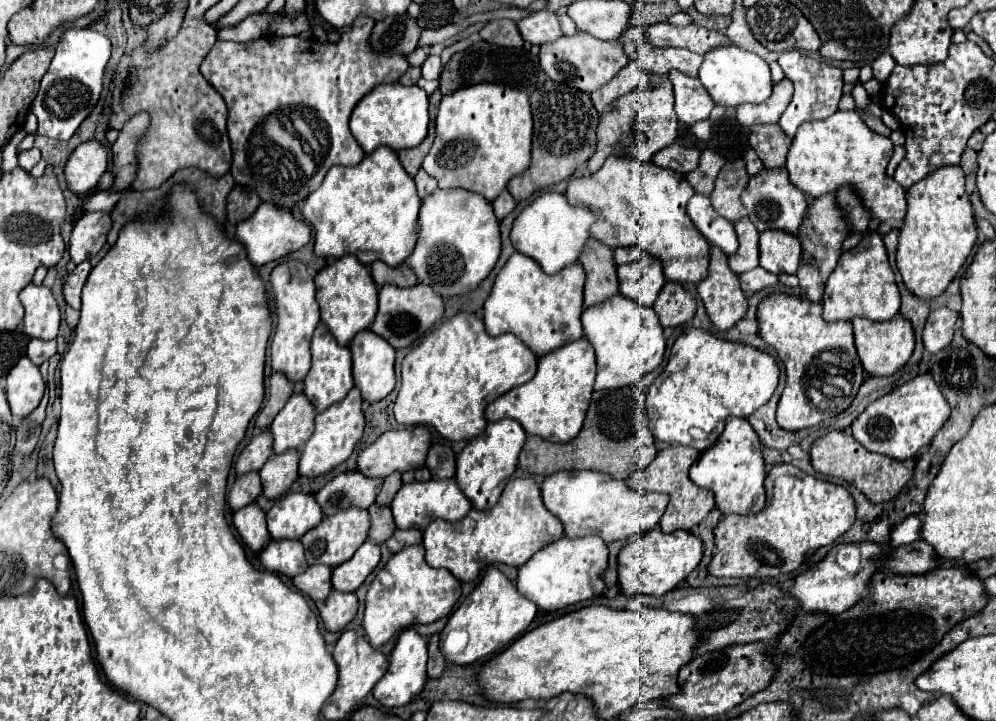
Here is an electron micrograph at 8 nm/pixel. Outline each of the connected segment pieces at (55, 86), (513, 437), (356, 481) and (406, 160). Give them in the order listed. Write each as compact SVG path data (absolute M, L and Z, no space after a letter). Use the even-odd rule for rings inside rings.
M68 28L52 58L48 72L40 82L38 96L32 104L32 112L38 118L38 134L56 138L56 140L70 140L82 120L92 112L96 106L100 92L102 92L102 74L110 58L110 40L92 30L92 28Z
M504 418L500 422L492 422L486 426L484 434L470 440L470 444L458 454L456 462L456 482L460 482L460 490L464 490L464 496L472 502L478 510L490 510L500 500L500 494L506 486L506 482L512 478L518 454L524 446L526 432L514 418Z
M358 470L344 472L332 478L326 486L316 492L316 500L324 512L324 516L332 516L338 510L346 510L350 506L370 508L380 492L380 478L366 478Z
M430 122L428 136L422 140L420 146L416 146L416 148L408 148L408 150L400 150L400 152L398 152L398 158L400 158L404 170L406 170L410 176L414 176L414 174L420 170L422 160L424 160L424 156L428 154L430 146L432 146L432 140L434 140L434 122Z

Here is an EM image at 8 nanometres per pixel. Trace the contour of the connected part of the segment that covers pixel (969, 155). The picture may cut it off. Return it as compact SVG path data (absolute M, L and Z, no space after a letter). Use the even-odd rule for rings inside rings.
M964 148L964 152L962 152L962 160L960 160L960 166L962 166L962 170L964 170L964 174L966 174L966 192L968 194L972 194L974 190L976 190L976 170L978 170L978 164L976 164L976 150L972 150L972 148Z

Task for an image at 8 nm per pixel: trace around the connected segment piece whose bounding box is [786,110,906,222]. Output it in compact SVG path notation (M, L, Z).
M838 110L824 120L808 120L798 128L786 166L792 184L812 198L850 184L862 196L864 206L874 218L882 222L888 218L902 220L906 214L904 188L894 182L894 178L886 178L886 164L892 156L892 148L892 140L872 132L856 110Z

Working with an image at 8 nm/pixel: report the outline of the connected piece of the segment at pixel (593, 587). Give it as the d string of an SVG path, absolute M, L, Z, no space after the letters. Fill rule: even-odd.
M562 536L560 540L546 544L524 566L518 568L516 586L520 594L532 598L538 608L546 612L556 612L602 594L606 568L608 568L608 548L600 538Z

